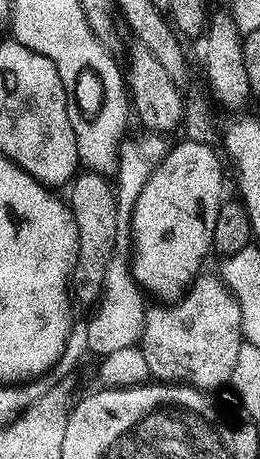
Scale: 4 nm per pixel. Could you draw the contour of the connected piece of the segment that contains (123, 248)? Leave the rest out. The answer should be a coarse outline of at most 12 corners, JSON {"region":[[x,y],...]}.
{"region":[[157,132],[117,153],[117,239],[87,318],[90,355],[141,340],[146,295],[131,265],[133,209],[165,157]]}

